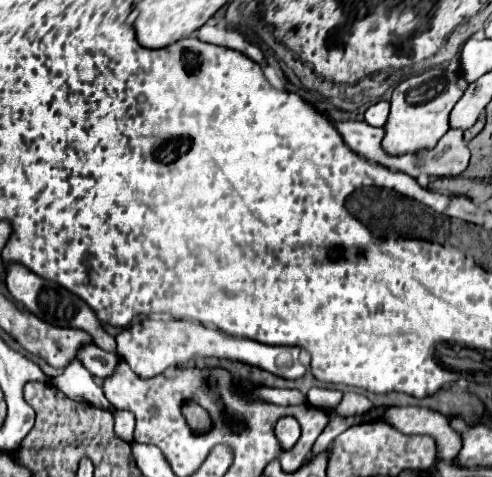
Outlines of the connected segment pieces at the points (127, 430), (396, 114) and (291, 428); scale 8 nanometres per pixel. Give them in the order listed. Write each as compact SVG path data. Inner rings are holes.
M116 410L114 412L116 418L116 434L124 440L124 442L132 442L132 434L134 434L134 416L130 412L122 412Z
M430 68L422 74L410 76L400 82L390 100L390 116L384 124L384 152L390 156L404 156L408 152L418 152L420 148L432 148L448 132L448 114L466 90L466 82L460 72Z
M286 416L281 418L275 426L275 435L280 446L289 450L294 446L301 435L301 428L294 417Z

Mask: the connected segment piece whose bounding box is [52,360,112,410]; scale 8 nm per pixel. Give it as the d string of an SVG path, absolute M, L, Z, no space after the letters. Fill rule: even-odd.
M72 360L72 362L64 368L64 372L52 380L52 384L54 384L58 390L62 390L64 394L68 394L70 398L74 398L74 400L90 402L90 404L100 406L100 408L104 408L104 410L112 410L112 406L110 406L108 400L104 398L102 388L94 384L92 374L90 374L78 360Z

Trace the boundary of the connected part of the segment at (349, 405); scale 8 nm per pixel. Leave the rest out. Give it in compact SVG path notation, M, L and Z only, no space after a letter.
M346 392L338 410L340 414L344 416L354 416L354 414L364 414L372 408L372 402L364 396L364 394L358 394L358 392Z

